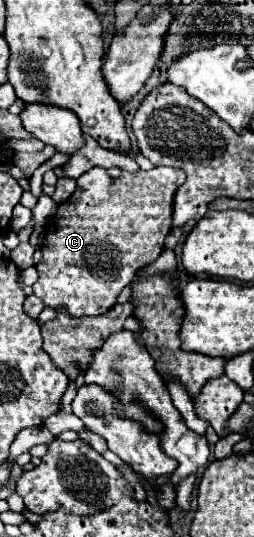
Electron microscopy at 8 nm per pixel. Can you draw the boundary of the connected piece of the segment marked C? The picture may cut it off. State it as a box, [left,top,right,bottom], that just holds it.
[32,167,184,317]

